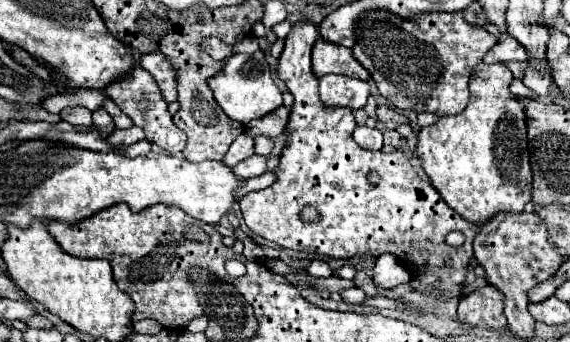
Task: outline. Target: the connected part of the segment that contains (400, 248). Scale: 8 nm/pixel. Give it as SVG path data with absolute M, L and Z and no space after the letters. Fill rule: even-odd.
M297 22L285 38L285 48L283 48L283 54L279 56L279 78L285 82L285 86L295 98L291 120L287 124L287 146L283 148L281 162L275 168L277 172L275 184L259 192L249 192L239 200L245 224L255 234L283 248L313 252L319 256L353 258L365 252L373 256L381 256L389 252L397 256L413 272L419 270L421 266L427 266L427 272L421 272L419 276L411 280L417 290L431 292L431 294L459 296L465 274L467 274L467 264L473 256L471 244L473 244L475 232L479 232L479 224L461 218L453 208L449 208L439 196L439 192L433 188L433 184L429 180L419 178L419 174L413 170L405 152L401 150L395 150L391 154L373 152L373 150L361 148L353 140L353 130L357 124L355 124L351 108L341 108L341 106L331 108L319 100L317 76L311 70L311 48L317 38L319 38L319 30L311 22ZM371 172L377 172L381 178L379 184L375 186L369 184ZM305 204L313 204L321 212L321 222L307 224L299 220L299 212ZM451 230L459 230L465 234L463 246L451 248L445 244L445 236Z

